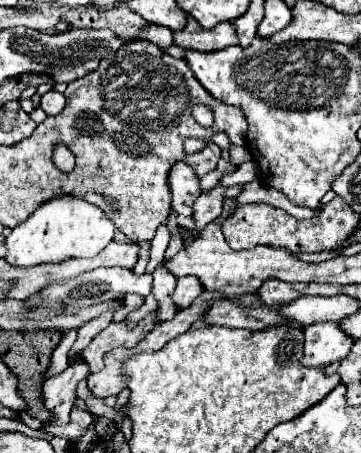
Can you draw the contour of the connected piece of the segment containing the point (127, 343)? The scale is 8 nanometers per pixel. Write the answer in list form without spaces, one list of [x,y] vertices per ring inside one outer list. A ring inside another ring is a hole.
[[[146,316],[136,328],[128,328],[126,322],[110,322],[110,326],[106,330],[102,330],[92,342],[90,346],[82,352],[82,358],[90,364],[90,372],[98,372],[102,370],[102,356],[118,346],[124,348],[134,348],[152,328],[156,326],[156,320],[150,316]]]

